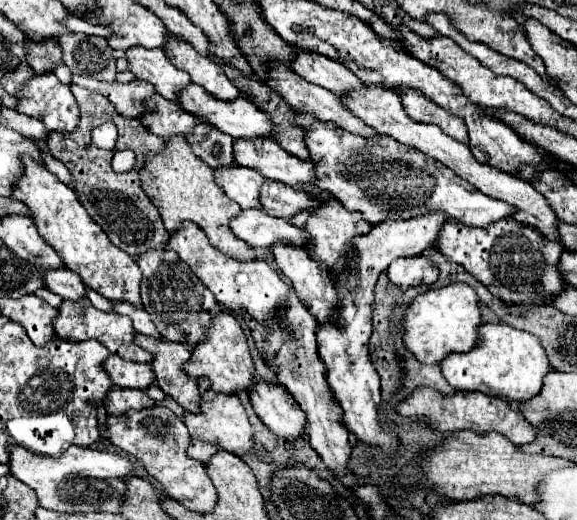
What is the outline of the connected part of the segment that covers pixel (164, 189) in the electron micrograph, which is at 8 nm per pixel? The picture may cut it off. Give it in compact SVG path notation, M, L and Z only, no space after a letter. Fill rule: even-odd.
M168 139L162 153L148 153L146 163L140 171L140 185L150 201L156 205L164 227L172 233L182 225L182 221L194 221L210 239L210 243L222 253L234 259L256 259L254 249L244 241L238 241L230 231L230 219L240 213L238 203L230 201L226 193L214 183L214 171L204 161L200 161L186 139Z

